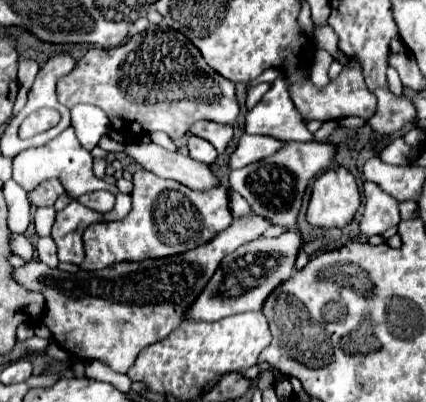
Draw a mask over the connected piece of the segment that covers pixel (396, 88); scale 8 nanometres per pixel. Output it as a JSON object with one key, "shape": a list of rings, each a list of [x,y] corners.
{"shape":[[[388,67],[386,77],[388,77],[388,89],[390,89],[390,91],[392,91],[396,97],[402,97],[402,83],[400,83],[400,77],[398,77],[396,69]]]}

